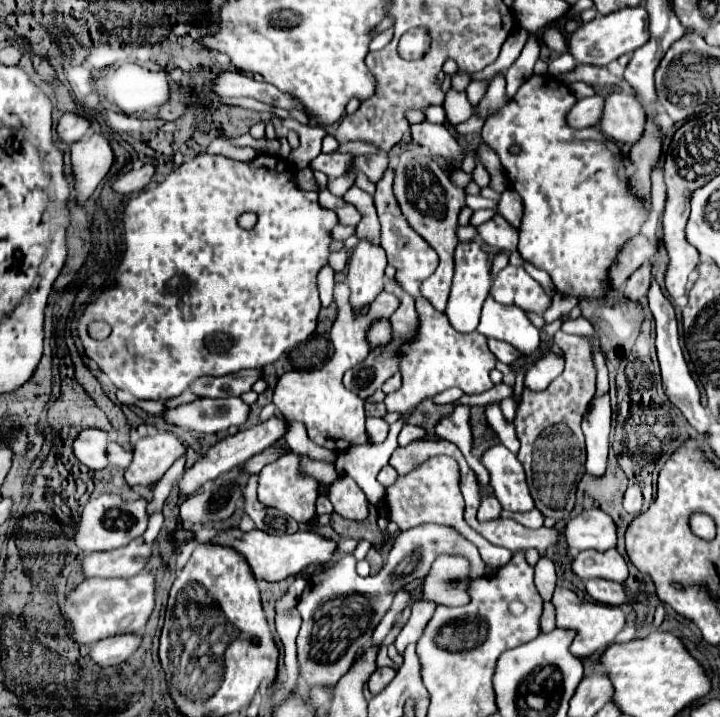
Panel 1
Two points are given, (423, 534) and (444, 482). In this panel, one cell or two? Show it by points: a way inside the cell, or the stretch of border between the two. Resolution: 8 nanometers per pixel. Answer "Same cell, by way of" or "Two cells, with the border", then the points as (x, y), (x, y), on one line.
Two cells, with the border (401, 531), (408, 530), (410, 527), (418, 525), (418, 523), (452, 526), (478, 548), (479, 554), (486, 565)

